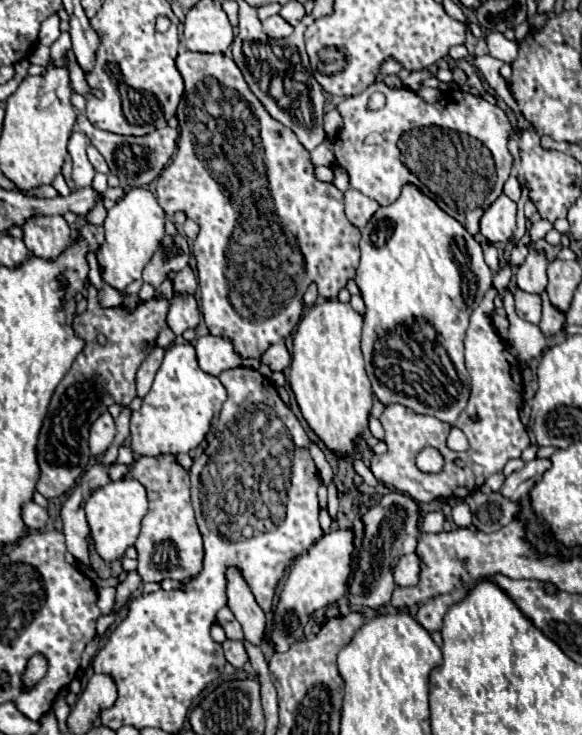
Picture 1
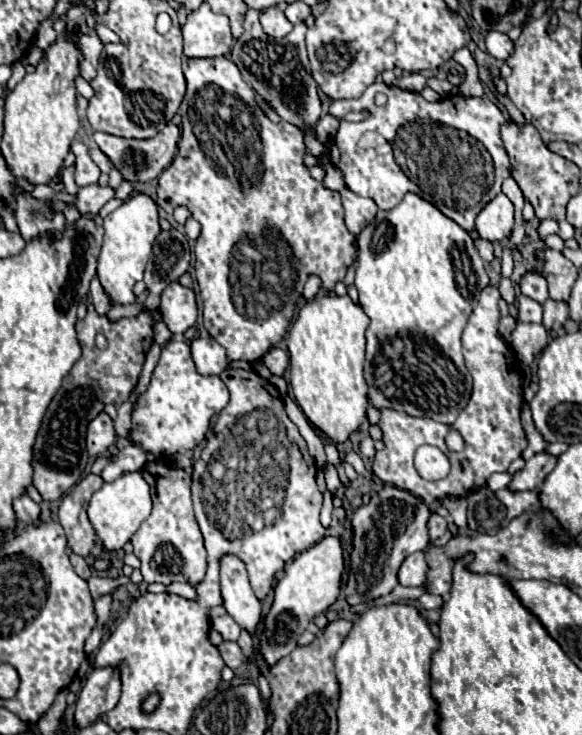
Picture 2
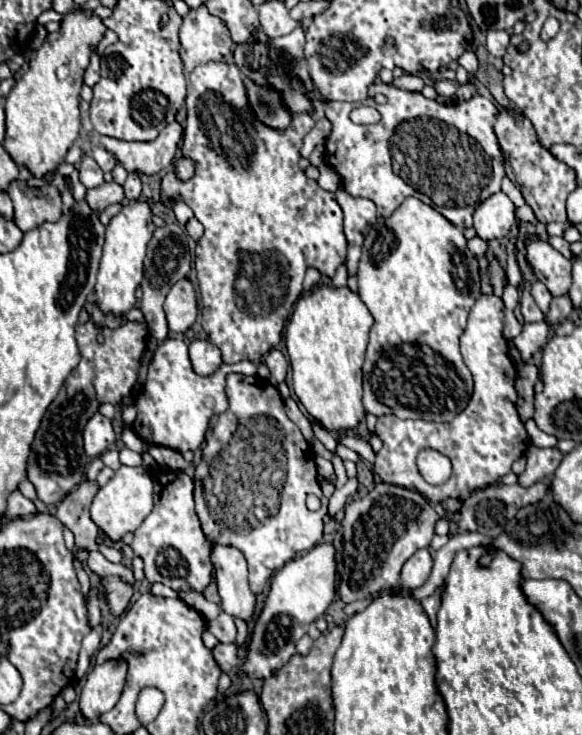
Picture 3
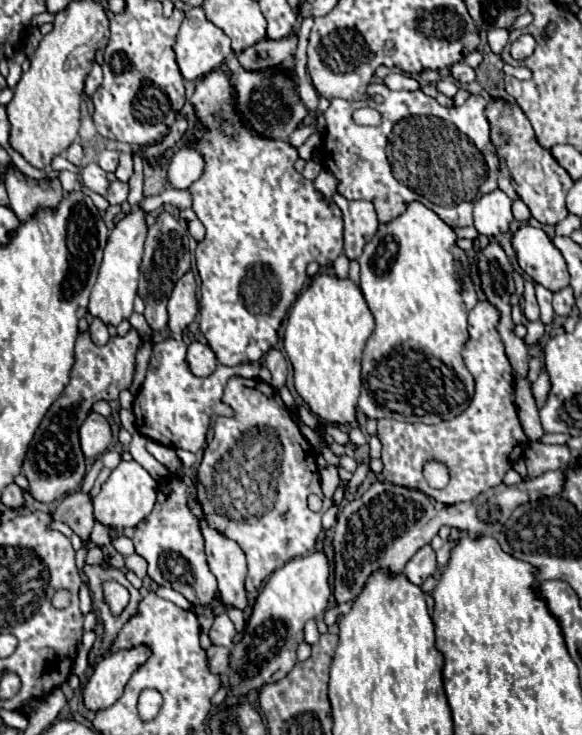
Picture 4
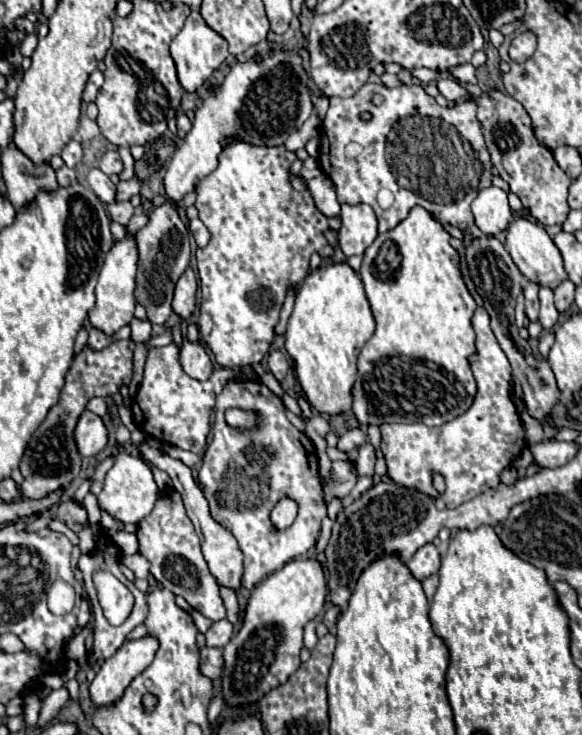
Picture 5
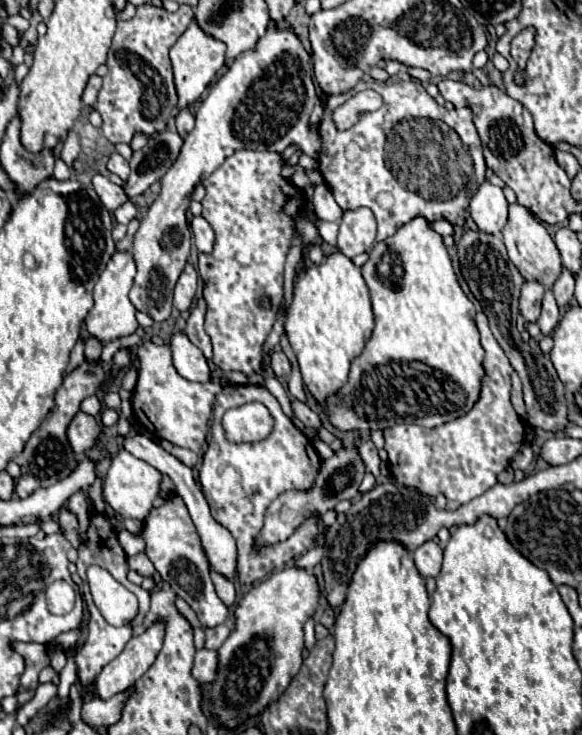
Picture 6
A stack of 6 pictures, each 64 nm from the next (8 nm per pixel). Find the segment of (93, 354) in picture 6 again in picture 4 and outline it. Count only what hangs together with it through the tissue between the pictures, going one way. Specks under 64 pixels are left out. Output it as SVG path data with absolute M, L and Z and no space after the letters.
M92 318L92 322L90 322L90 336L92 336L92 340L94 340L96 344L100 344L100 346L108 342L110 334L108 334L106 324L102 324L100 318Z

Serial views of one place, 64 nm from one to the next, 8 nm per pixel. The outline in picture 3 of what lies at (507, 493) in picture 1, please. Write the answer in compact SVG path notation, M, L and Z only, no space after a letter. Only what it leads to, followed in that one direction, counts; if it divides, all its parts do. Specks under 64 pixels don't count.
M530 446L526 452L526 470L518 476L518 484L528 488L536 482L544 482L560 464L562 454L556 448L536 448Z

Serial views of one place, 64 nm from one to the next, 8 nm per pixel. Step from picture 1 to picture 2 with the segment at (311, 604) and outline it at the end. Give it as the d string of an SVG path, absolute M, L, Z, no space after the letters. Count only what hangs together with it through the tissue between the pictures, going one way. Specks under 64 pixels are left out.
M326 536L312 548L300 552L284 570L284 576L274 588L274 602L264 618L264 632L260 638L262 656L272 666L276 660L296 648L298 638L316 614L326 610L340 596L340 580L344 574L344 548L338 536Z

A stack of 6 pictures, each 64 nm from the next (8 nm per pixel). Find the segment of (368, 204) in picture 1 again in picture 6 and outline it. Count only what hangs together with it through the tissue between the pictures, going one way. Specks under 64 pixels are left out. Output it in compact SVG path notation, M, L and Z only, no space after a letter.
M370 208L346 210L338 232L338 250L354 258L356 254L368 252L376 242L376 220Z

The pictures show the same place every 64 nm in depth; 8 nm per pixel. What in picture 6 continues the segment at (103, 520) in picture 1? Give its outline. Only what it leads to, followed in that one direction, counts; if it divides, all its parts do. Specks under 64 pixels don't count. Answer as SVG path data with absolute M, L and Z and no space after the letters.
M120 450L110 464L110 470L106 474L106 482L104 482L104 500L106 504L120 516L120 518L134 518L134 520L144 520L152 508L154 498L160 492L160 478L162 474L152 468L146 462L136 460L132 454L128 454L126 450Z

